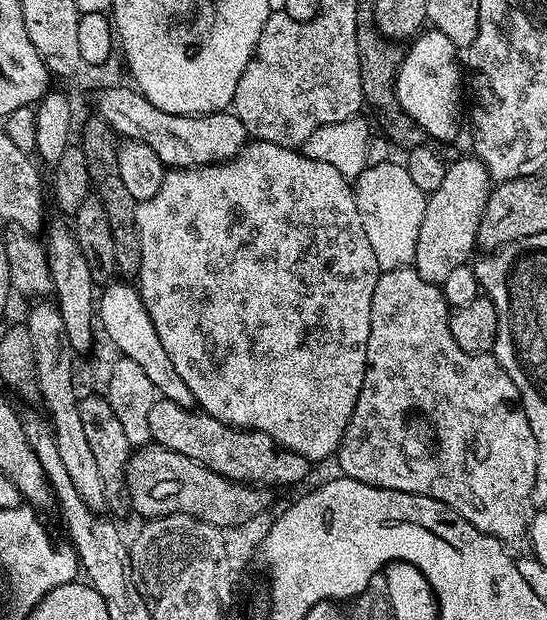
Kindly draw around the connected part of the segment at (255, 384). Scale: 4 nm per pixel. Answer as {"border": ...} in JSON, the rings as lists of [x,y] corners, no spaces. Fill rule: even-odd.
{"border":[[[253,139],[245,144],[244,149],[233,160],[225,160],[223,164],[203,164],[197,168],[173,168],[165,171],[162,186],[158,186],[158,194],[137,203],[136,221],[138,238],[142,242],[138,282],[152,284],[154,272],[162,272],[164,276],[168,276],[170,264],[166,258],[170,254],[176,256],[176,248],[182,248],[178,252],[182,252],[184,256],[188,256],[190,250],[204,250],[206,254],[228,254],[230,258],[236,258],[236,328],[226,330],[220,340],[220,350],[204,346],[202,352],[194,352],[190,344],[184,344],[184,340],[182,344],[178,340],[172,340],[174,334],[170,334],[170,340],[161,339],[179,377],[189,386],[195,403],[223,424],[231,424],[233,428],[243,428],[249,432],[264,432],[281,448],[302,454],[305,461],[335,457],[340,451],[340,443],[354,414],[358,394],[362,390],[366,374],[366,346],[370,338],[370,302],[374,302],[374,286],[381,273],[378,258],[374,258],[374,250],[370,247],[370,238],[366,238],[366,230],[362,230],[362,214],[358,214],[356,194],[349,180],[338,174],[334,166],[318,162],[304,155],[303,151]]]}

